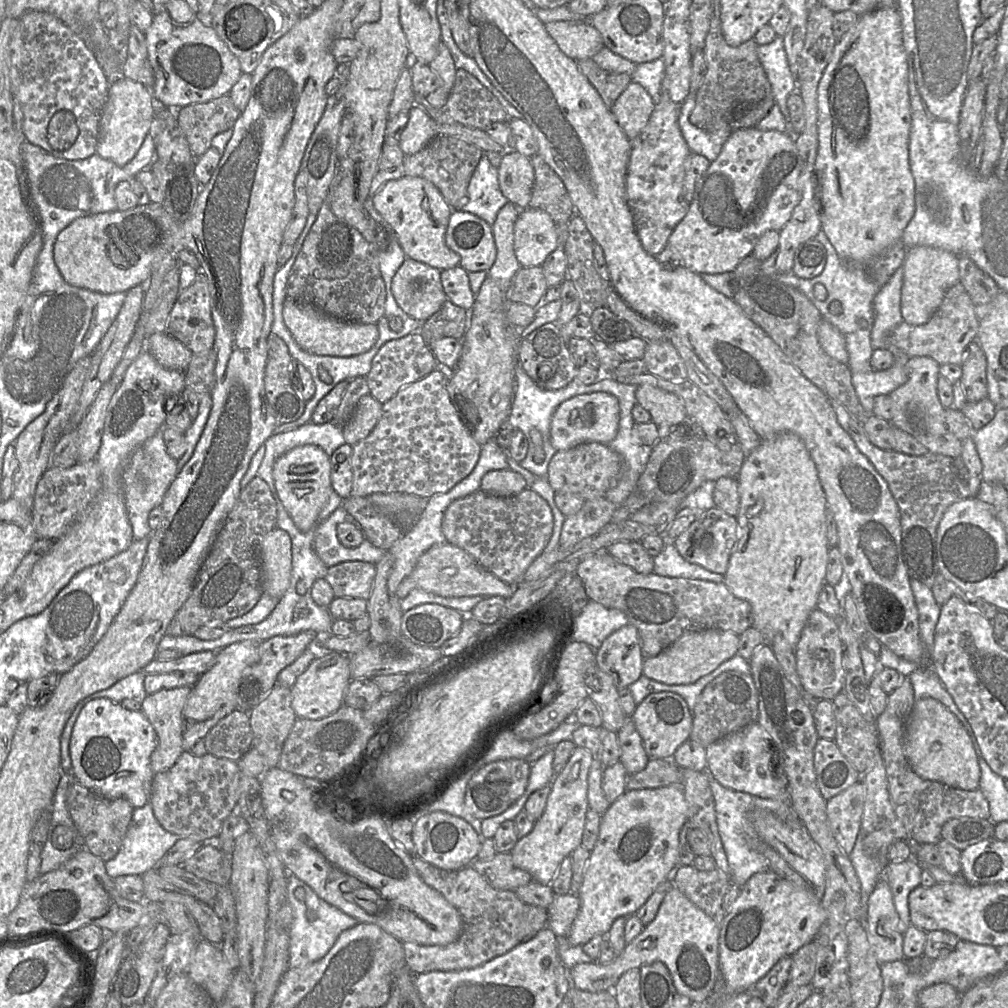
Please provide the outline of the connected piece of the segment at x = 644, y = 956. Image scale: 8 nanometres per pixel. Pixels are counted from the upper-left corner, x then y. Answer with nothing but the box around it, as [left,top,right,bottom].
[568,886,721,1002]

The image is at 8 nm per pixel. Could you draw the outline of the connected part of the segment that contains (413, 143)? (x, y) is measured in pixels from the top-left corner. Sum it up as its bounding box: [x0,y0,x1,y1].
[399,105,438,155]

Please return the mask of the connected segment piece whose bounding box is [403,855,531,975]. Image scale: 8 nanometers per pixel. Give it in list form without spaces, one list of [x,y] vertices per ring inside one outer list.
[[[412,855],[420,878],[438,891],[460,913],[463,929],[460,936],[447,945],[419,945],[404,942],[406,965],[417,974],[431,971],[458,971],[478,967],[505,954],[518,944],[531,939],[530,925],[525,921],[524,905],[511,890],[493,888],[471,865],[459,870],[443,870]]]

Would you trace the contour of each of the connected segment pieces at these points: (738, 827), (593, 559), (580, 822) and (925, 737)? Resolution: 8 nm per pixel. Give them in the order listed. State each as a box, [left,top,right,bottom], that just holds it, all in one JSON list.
[[706,768,798,887],[574,551,752,659],[510,746,595,885],[904,699,980,791]]

